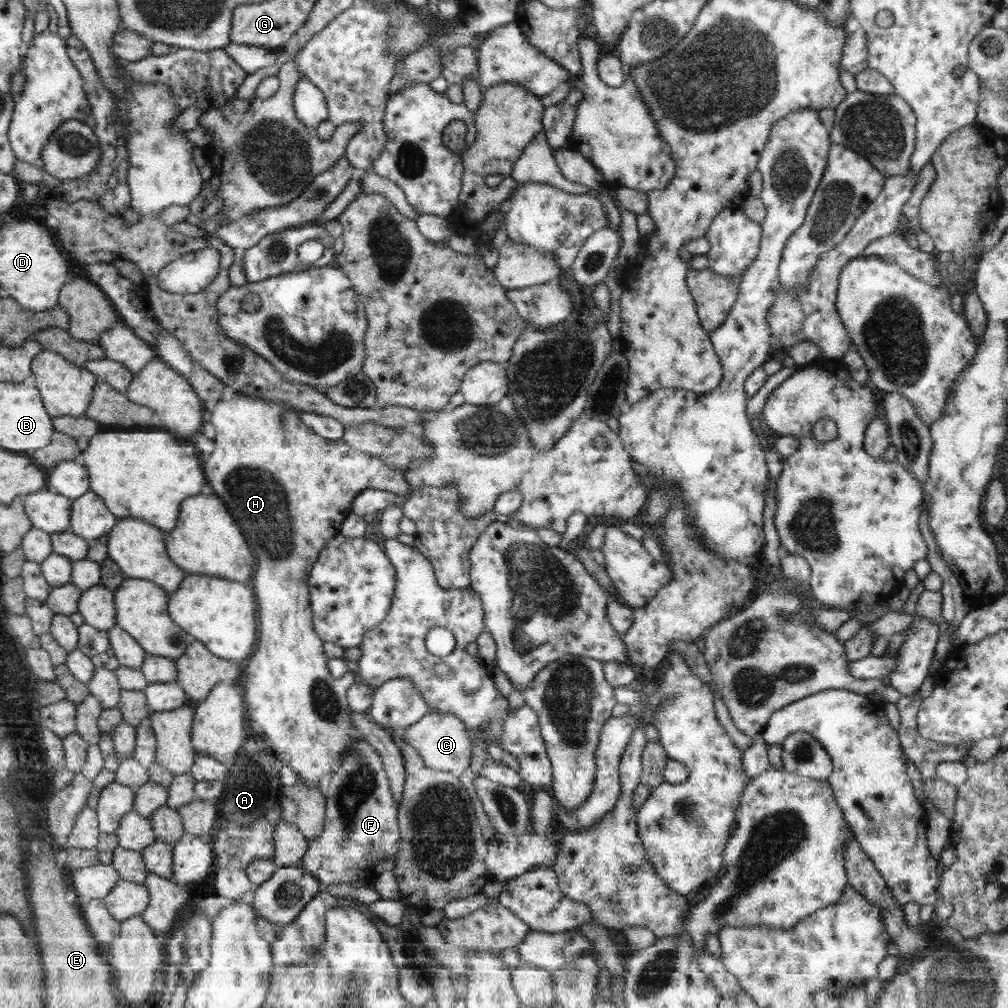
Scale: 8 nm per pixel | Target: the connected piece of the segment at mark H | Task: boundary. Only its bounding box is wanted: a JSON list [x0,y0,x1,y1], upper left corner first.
[202,395,410,786]

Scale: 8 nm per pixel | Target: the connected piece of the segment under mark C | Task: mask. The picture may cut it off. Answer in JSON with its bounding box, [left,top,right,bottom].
[402,711,473,777]

